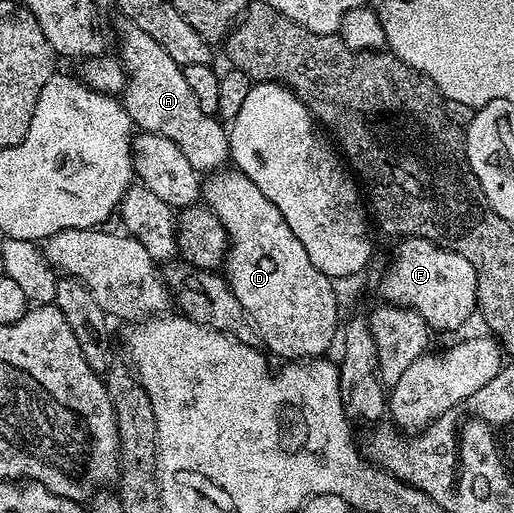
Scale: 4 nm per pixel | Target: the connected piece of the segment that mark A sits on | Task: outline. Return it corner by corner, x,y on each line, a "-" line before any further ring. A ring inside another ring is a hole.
122,21
120,25
119,57
127,75
123,105
131,116
134,127
146,134
167,136
167,140
171,140
199,172
216,172
222,169
230,161
229,136
226,127
214,115
203,112
203,108
199,108
199,100
195,100
195,95
187,85
183,67
175,60
171,60
171,56
167,56
167,48
163,48
163,44
155,44
155,40
151,40
151,36
147,36
147,32
143,32
143,28
135,24

